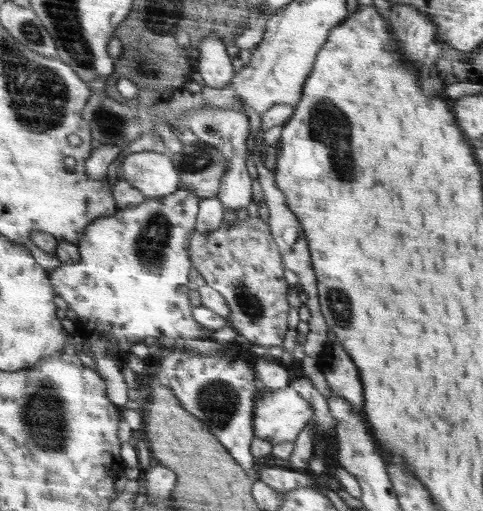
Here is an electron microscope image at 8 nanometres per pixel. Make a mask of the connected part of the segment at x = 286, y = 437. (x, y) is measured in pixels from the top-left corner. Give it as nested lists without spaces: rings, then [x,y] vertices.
[[[266,389],[257,398],[255,438],[268,439],[273,445],[294,442],[314,417],[312,403],[294,389]]]

